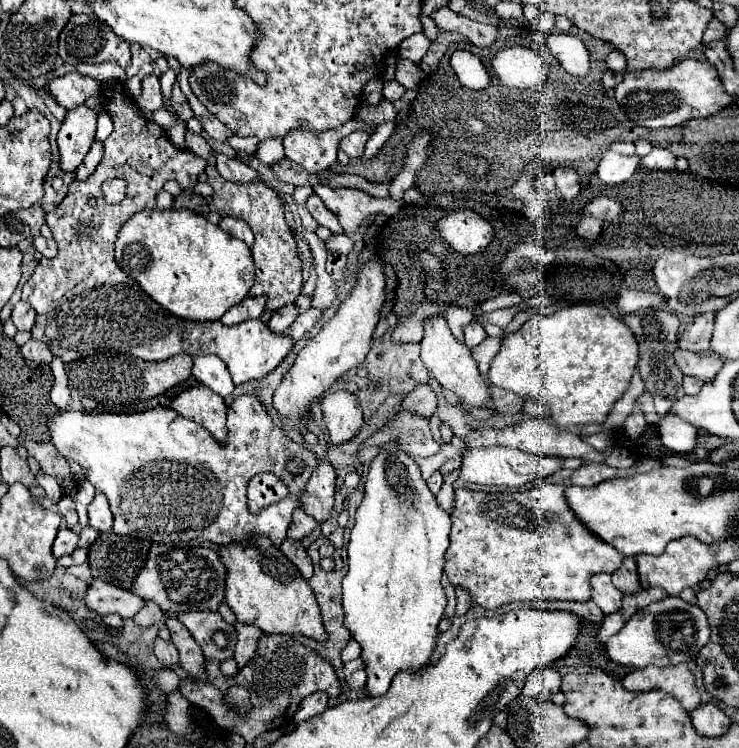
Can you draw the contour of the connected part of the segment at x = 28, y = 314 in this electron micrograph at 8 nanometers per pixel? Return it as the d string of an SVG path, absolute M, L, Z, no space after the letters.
M20 301L14 305L10 319L18 331L30 331L34 327L34 309L26 301Z

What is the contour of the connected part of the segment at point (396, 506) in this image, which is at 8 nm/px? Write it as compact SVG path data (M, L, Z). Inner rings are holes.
M380 445L380 453L370 463L364 499L356 511L356 523L348 543L348 573L342 581L346 627L362 645L362 659L368 671L368 695L384 695L398 671L422 669L430 663L436 647L438 623L446 607L440 575L448 549L448 535L450 515L438 505L416 461L400 445Z

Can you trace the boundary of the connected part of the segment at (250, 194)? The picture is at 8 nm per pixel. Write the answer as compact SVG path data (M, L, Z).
M206 167L208 183L214 187L214 203L216 209L222 215L232 215L244 219L252 231L254 231L254 245L252 245L252 257L256 267L256 279L252 289L248 291L250 297L266 295L266 309L276 311L300 295L302 289L302 261L298 257L298 247L292 229L288 227L284 219L282 199L278 193L262 183L248 183L248 185L236 185L232 181L224 181L220 173L214 167Z

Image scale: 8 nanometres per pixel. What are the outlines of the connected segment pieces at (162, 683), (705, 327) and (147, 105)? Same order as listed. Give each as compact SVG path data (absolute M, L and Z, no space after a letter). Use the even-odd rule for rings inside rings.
M162 668L154 675L152 680L166 693L179 688L180 678L170 668Z
M716 313L696 315L692 319L692 323L684 329L684 333L678 337L678 345L692 353L708 353L712 329L714 329L714 317L716 317Z
M150 75L142 81L142 95L138 99L138 105L142 105L142 109L148 111L158 111L162 109L162 95L160 95L160 83L156 75Z

